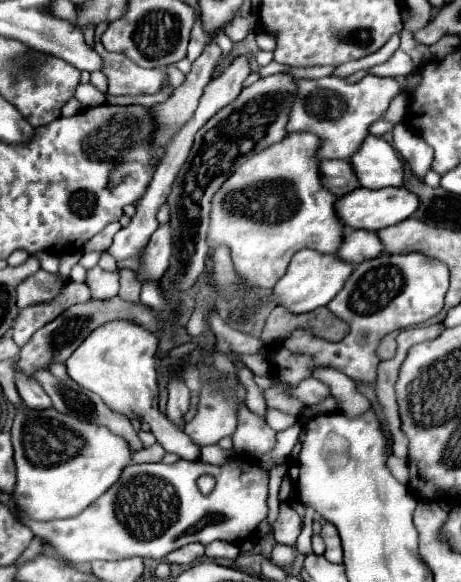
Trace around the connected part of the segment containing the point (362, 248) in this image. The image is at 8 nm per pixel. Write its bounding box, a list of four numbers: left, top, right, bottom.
[336,230,382,264]

